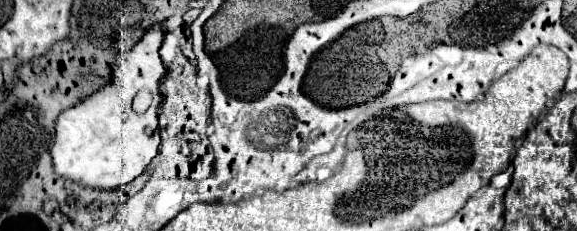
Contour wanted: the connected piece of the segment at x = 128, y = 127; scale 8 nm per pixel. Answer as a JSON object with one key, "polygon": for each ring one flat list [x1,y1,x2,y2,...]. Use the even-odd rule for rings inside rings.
{"polygon":[[162,25,146,29,144,41,138,41,112,65,112,81,82,99,72,109,60,113,56,121,56,143,52,147,52,161,58,175,98,189,118,189,138,175,142,175,148,163,156,157,160,145,158,133,158,103,160,81,166,75,166,67,158,55,164,41],[146,87,152,91,152,105,146,113,138,115,132,109,132,99]]}

